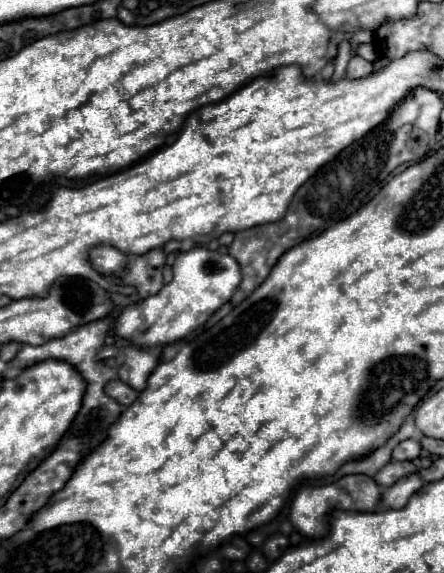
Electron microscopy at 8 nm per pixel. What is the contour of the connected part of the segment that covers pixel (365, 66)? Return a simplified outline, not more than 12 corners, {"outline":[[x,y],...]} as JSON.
{"outline":[[352,56],[346,78],[364,78],[372,72],[372,62]]}

